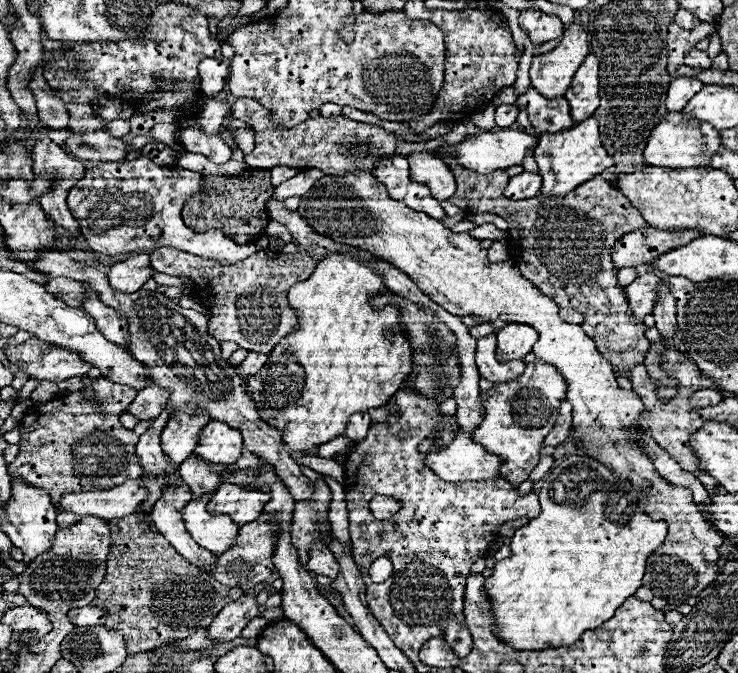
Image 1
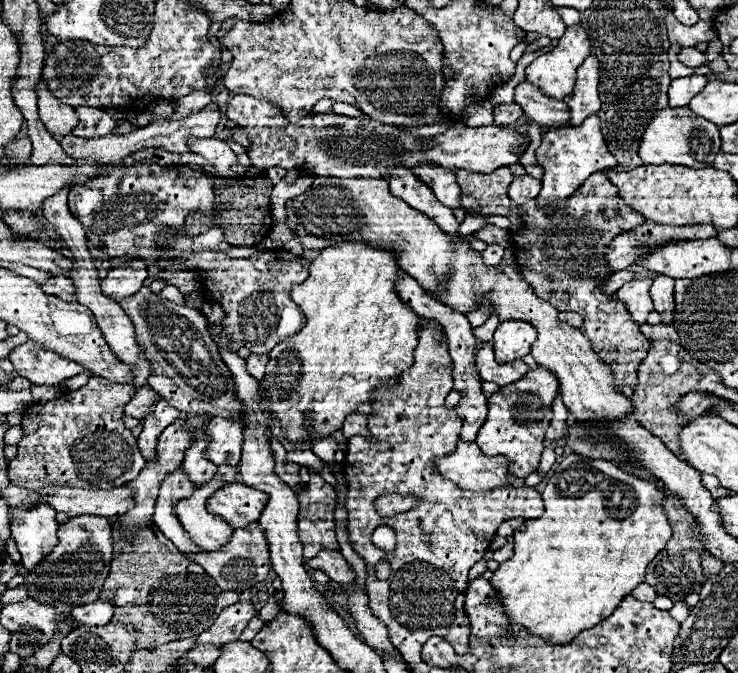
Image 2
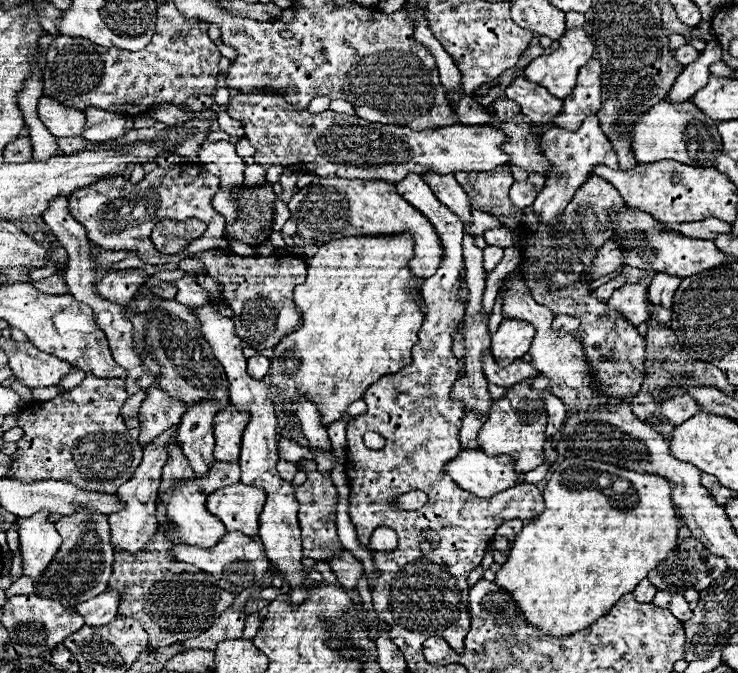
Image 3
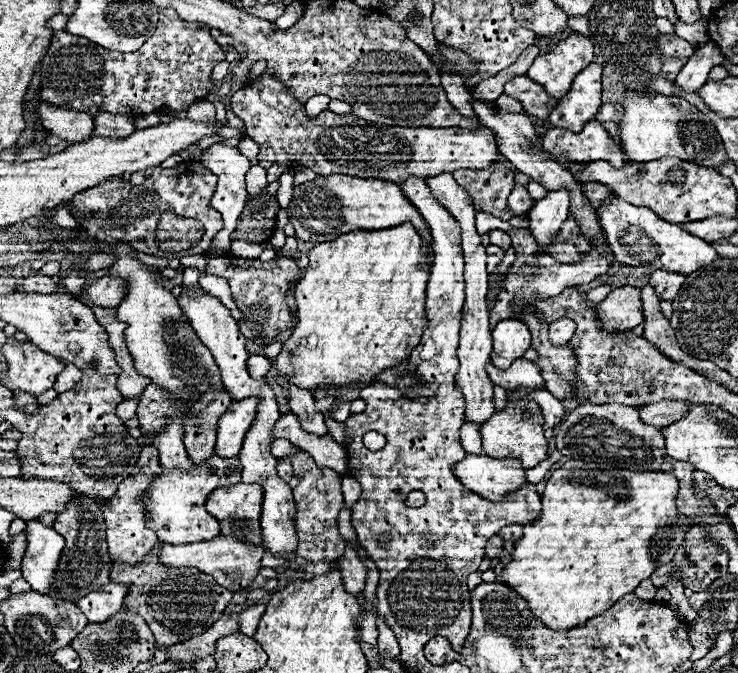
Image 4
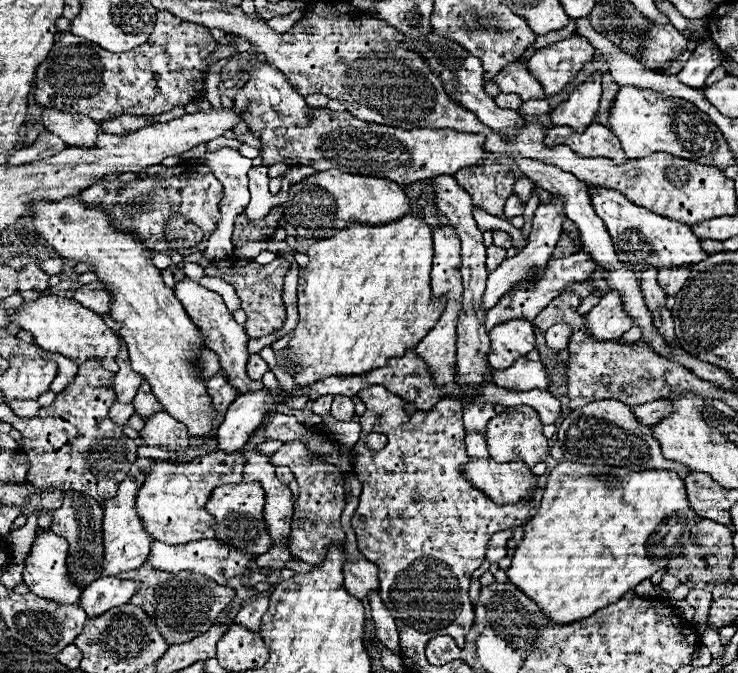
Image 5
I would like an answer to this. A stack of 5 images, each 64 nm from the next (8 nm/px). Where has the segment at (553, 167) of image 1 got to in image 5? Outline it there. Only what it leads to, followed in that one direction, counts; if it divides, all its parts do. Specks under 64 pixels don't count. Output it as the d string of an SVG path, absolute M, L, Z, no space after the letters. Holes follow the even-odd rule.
M592 122L582 134L572 132L572 128L550 128L546 132L544 144L548 148L554 146L570 146L578 156L590 158L590 156L602 156L614 160L614 164L624 164L626 156L620 146L620 140L602 124ZM554 194L552 200L540 202L540 206L538 206L538 210L536 210L536 214L532 218L532 230L530 230L530 236L528 236L528 246L520 254L516 254L514 258L504 260L500 264L500 268L490 272L486 292L484 292L484 304L482 304L484 310L490 310L510 288L516 286L516 282L524 282L524 278L538 276L544 270L544 266L546 266L548 258L552 256L552 250L554 250L554 246L556 246L556 242L560 238L564 218L566 218L566 214L564 214L564 198L562 196Z

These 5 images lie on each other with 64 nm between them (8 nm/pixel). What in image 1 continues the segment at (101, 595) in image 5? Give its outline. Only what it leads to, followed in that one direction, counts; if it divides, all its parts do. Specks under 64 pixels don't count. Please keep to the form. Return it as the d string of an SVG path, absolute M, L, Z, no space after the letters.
M96 606L74 608L68 612L68 620L74 626L102 626L106 620L106 610L96 608Z

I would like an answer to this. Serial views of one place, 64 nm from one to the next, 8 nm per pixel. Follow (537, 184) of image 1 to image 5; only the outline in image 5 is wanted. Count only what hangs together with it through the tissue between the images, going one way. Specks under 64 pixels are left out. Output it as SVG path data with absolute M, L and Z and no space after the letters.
M512 194L512 196L506 200L504 212L506 212L506 218L514 218L514 216L520 216L520 214L524 214L524 204L520 202L518 194Z

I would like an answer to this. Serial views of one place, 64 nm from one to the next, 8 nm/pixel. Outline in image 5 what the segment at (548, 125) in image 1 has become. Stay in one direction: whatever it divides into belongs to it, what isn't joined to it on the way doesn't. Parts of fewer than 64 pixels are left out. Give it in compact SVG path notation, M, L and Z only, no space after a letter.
M516 62L508 64L508 68L502 68L500 74L496 74L496 82L506 94L518 94L522 100L534 100L534 98L546 98L542 86L534 76L520 68Z

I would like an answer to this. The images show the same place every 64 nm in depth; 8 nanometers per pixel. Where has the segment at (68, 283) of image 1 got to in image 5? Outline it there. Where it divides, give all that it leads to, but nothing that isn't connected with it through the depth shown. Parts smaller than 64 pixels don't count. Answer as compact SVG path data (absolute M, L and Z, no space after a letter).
M28 264L18 274L18 292L22 294L24 300L34 300L36 296L44 294L50 288L48 278L50 278L48 274L40 272L40 266Z

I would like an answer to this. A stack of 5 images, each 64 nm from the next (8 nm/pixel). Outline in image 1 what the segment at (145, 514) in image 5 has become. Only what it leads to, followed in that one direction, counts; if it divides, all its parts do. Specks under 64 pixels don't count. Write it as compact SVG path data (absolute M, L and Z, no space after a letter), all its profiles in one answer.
M204 496L200 500L190 500L182 508L186 530L202 548L220 556L224 550L236 544L240 526L234 524L228 516L210 516L206 512L206 504L208 498Z

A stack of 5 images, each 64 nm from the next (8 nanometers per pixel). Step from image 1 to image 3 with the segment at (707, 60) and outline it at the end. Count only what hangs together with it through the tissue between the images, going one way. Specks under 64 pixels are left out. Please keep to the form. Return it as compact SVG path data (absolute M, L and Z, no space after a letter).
M684 44L684 46L680 46L680 48L676 50L676 56L674 56L674 58L676 58L682 66L688 66L688 64L692 64L698 56L700 56L700 52L698 52L694 46Z

